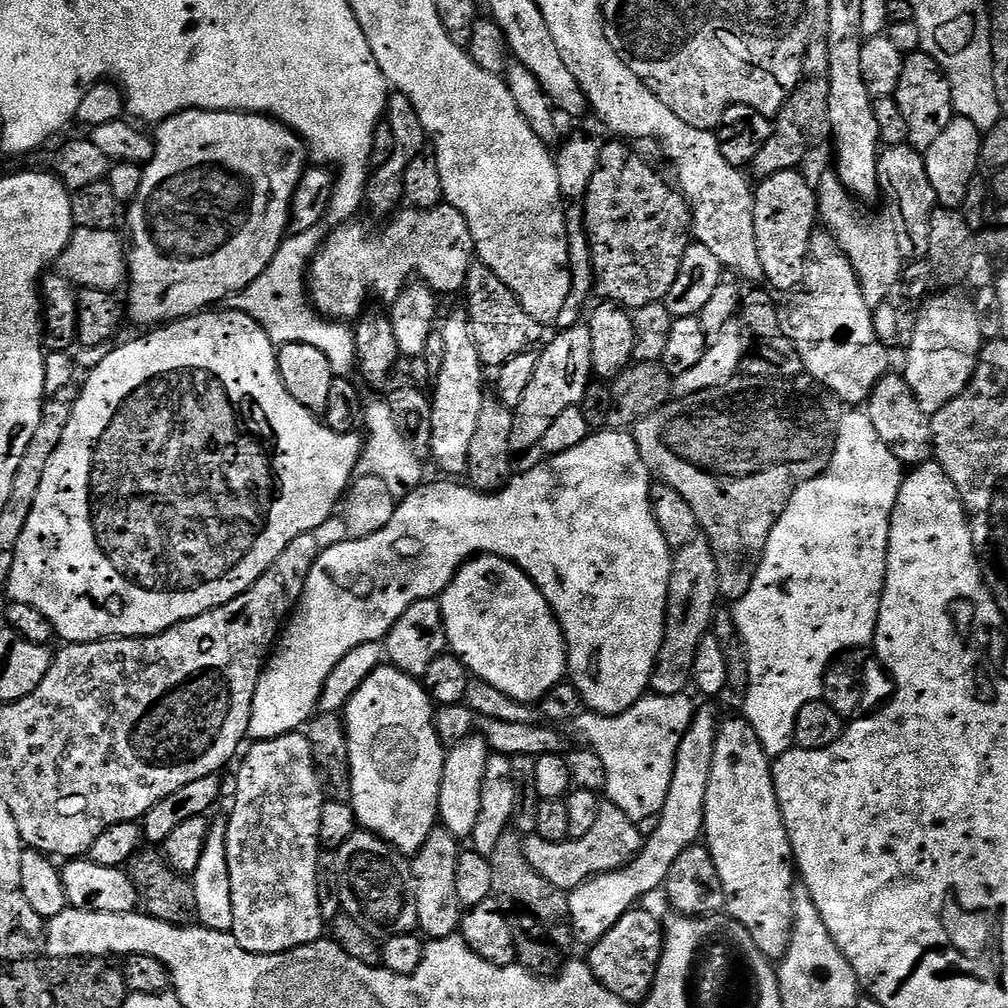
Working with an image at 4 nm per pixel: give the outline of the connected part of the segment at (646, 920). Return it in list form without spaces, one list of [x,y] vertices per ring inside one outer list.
[[[636,906],[631,912],[622,914],[622,918],[618,918],[618,922],[614,922],[614,926],[602,934],[600,941],[587,949],[586,963],[596,981],[606,986],[610,994],[622,998],[629,1006],[640,1006],[648,999],[654,986],[665,950],[665,925],[646,909]]]

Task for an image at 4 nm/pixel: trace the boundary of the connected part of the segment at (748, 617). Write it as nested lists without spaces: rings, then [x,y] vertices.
[[[848,410],[842,418],[842,426],[838,430],[838,442],[832,455],[832,461],[828,463],[828,469],[821,476],[815,476],[812,480],[807,480],[790,498],[782,518],[770,530],[770,538],[766,542],[766,550],[762,562],[758,566],[758,574],[746,590],[742,599],[735,601],[734,615],[736,618],[736,628],[740,631],[740,638],[746,651],[748,651],[748,690],[743,693],[744,709],[742,715],[744,719],[754,726],[754,734],[762,742],[762,750],[770,758],[775,758],[786,754],[794,746],[792,735],[794,734],[794,722],[798,718],[798,710],[806,706],[806,702],[814,702],[824,695],[824,671],[829,664],[836,659],[840,653],[847,648],[862,648],[871,645],[876,638],[876,623],[880,613],[880,599],[884,593],[884,579],[888,569],[888,535],[890,534],[890,518],[894,510],[894,502],[898,498],[900,484],[904,481],[906,472],[902,467],[900,459],[886,446],[878,430],[875,429],[874,422],[868,417],[867,411]]]

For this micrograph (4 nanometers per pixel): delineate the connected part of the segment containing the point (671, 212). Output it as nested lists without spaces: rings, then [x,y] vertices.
[[[620,138],[609,139],[609,144],[605,143],[600,149],[600,165],[598,170],[594,170],[594,178],[590,178],[590,186],[587,192],[583,193],[584,202],[584,221],[588,227],[588,237],[592,243],[592,265],[594,266],[594,278],[596,286],[595,295],[601,301],[621,304],[624,308],[635,310],[642,306],[650,306],[651,304],[659,304],[666,298],[666,294],[670,294],[670,286],[674,286],[674,278],[678,278],[678,266],[682,266],[682,254],[686,254],[690,241],[693,239],[692,230],[692,209],[689,208],[687,200],[684,198],[683,192],[672,188],[635,152],[631,143],[625,142]]]

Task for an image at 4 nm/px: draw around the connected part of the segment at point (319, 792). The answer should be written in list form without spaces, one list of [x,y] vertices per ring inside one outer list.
[[[299,731],[287,732],[285,736],[279,736],[273,740],[257,740],[251,745],[253,748],[248,753],[243,753],[239,761],[240,768],[235,769],[238,778],[238,794],[230,802],[232,817],[226,820],[226,862],[228,863],[228,873],[230,874],[230,902],[234,905],[234,926],[232,936],[242,946],[242,950],[253,952],[254,954],[278,954],[279,952],[289,952],[291,948],[313,944],[321,939],[326,932],[326,921],[322,918],[322,910],[318,906],[318,862],[320,861],[320,839],[318,838],[318,822],[322,818],[322,806],[325,802],[324,790],[320,786],[320,776],[314,766],[312,757],[312,747],[307,735]]]

